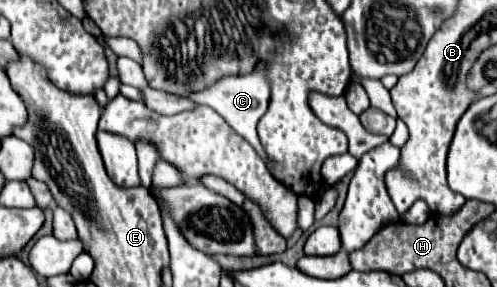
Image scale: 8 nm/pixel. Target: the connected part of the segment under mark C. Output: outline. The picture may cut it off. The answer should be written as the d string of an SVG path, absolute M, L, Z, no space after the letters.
M260 62L254 68L252 74L222 78L214 86L210 86L210 88L206 88L202 92L194 92L190 96L196 104L206 104L206 106L214 108L218 114L222 114L224 120L260 152L264 162L268 162L268 158L266 158L266 154L264 154L264 150L260 146L260 140L258 140L258 134L256 134L256 124L264 116L264 112L268 108L268 98L270 98L270 86L268 86L268 80L266 80L266 68L268 68L268 64Z

